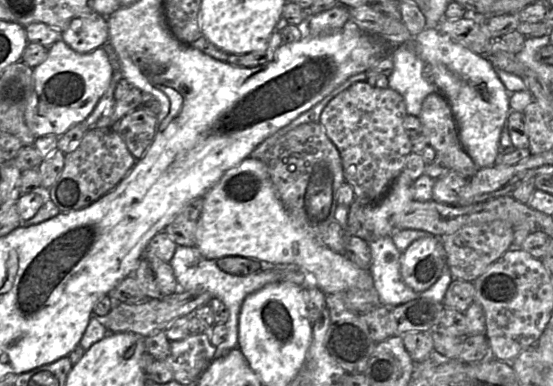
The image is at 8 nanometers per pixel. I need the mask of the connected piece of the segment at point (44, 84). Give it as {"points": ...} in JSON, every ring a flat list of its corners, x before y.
{"points":[[63,39,48,48,46,60,33,69,25,121,35,137,62,136,73,126,83,123,108,89,113,67,104,48,80,54]]}

